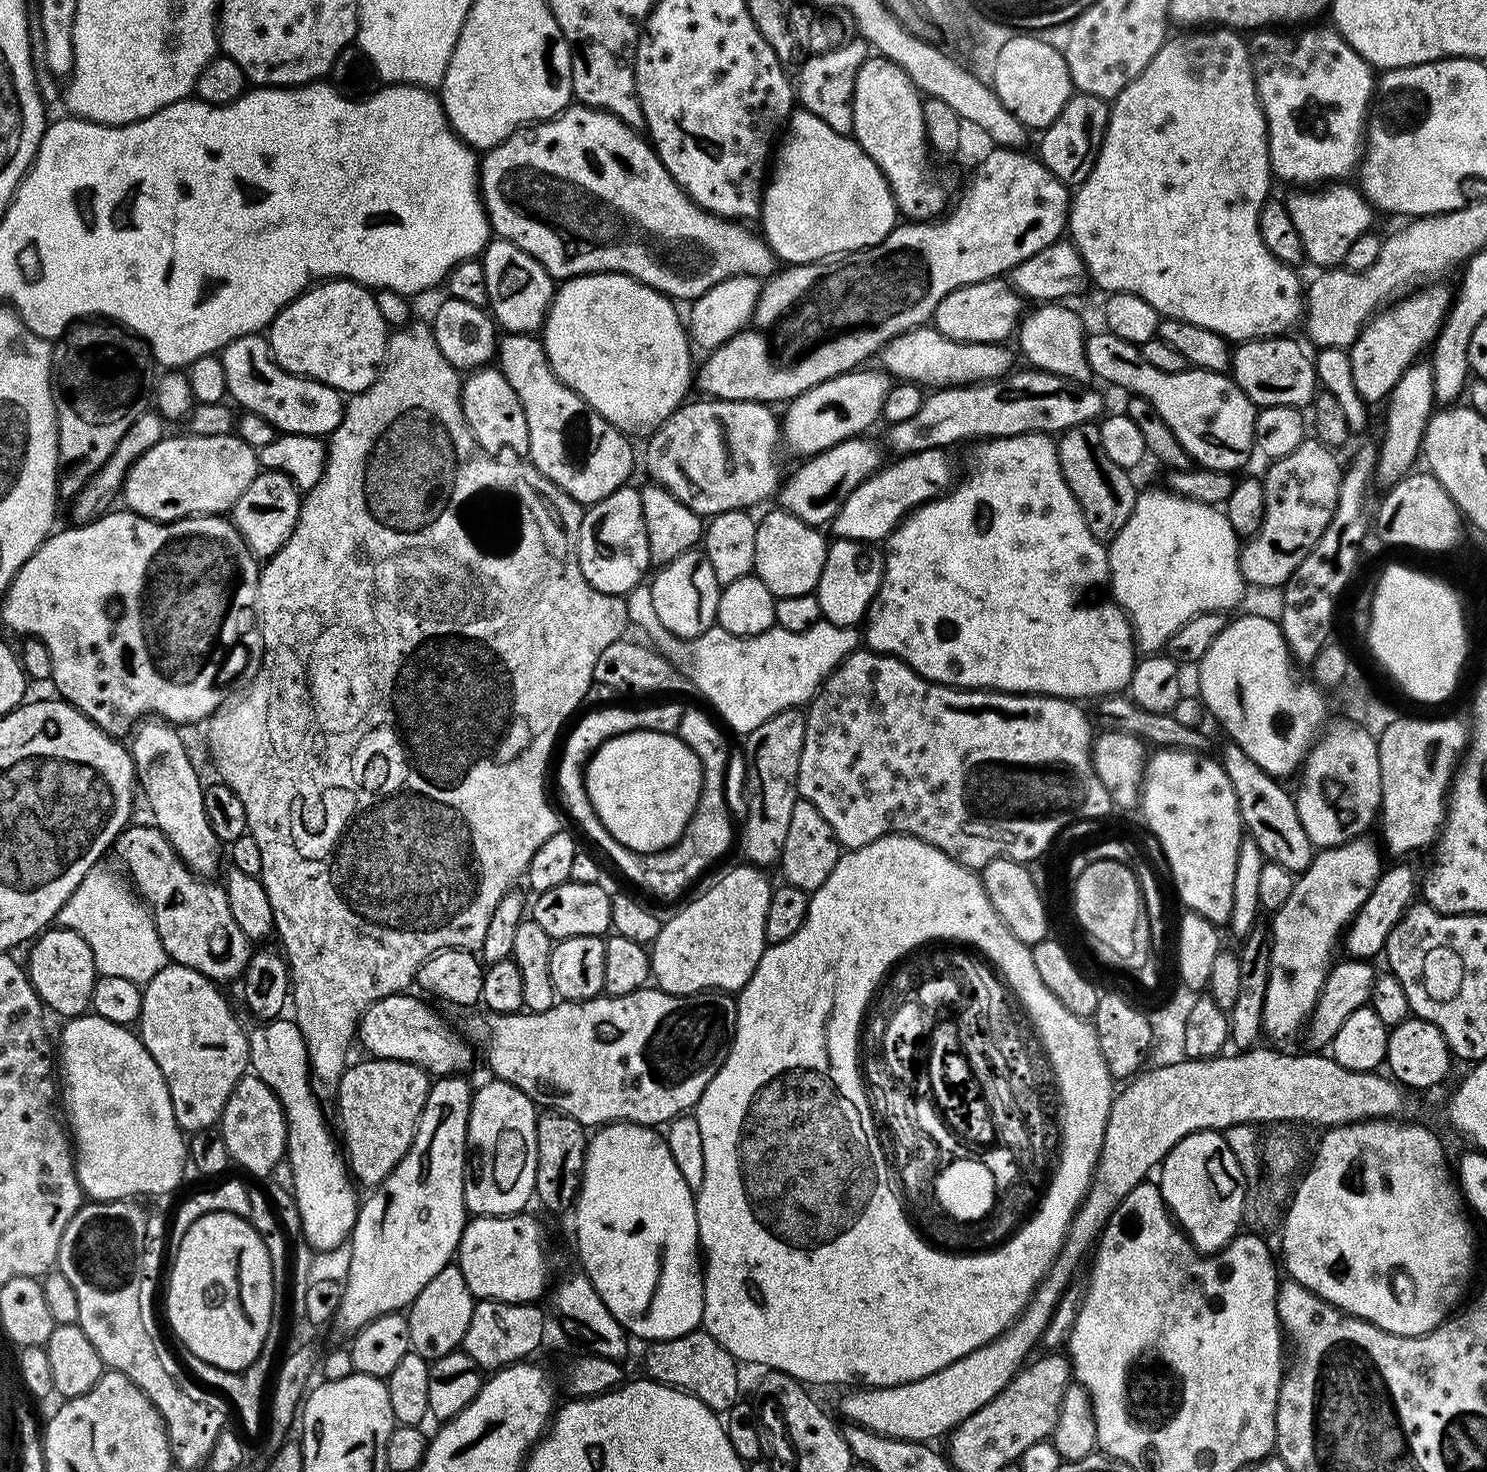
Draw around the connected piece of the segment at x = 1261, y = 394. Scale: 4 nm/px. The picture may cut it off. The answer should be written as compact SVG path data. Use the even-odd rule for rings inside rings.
M1257 338L1243 341L1232 353L1230 375L1236 381L1237 386L1251 398L1252 403L1260 408L1290 406L1304 410L1307 409L1307 404L1309 407L1316 399L1318 391L1316 365L1313 357L1304 353L1304 348L1298 341L1284 339L1288 338Z

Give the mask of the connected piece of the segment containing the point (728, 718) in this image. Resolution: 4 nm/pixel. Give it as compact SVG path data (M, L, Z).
M642 582L628 592L626 610L629 625L633 629L641 628L649 636L651 647L661 656L676 662L680 662L683 656L688 659L682 664L682 671L692 681L695 691L700 691L716 707L715 715L729 729L732 727L741 734L758 730L766 718L774 718L774 714L782 710L807 705L832 671L862 644L859 627L843 628L822 618L805 632L791 632L773 626L769 632L757 636L735 636L714 626L696 639L687 641L683 652L676 648L676 635L658 622L652 590L647 583Z

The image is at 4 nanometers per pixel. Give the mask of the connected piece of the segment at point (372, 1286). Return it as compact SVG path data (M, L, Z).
M463 1075L445 1076L437 1079L435 1083L429 1087L428 1097L424 1103L424 1109L420 1115L420 1121L416 1127L416 1133L412 1139L412 1145L406 1155L400 1159L398 1166L394 1166L394 1170L387 1176L381 1184L375 1185L371 1189L372 1192L368 1197L363 1197L362 1203L356 1210L356 1221L350 1233L350 1245L352 1249L348 1252L348 1277L343 1277L342 1291L340 1293L340 1301L338 1302L338 1310L334 1317L334 1324L337 1324L342 1331L347 1334L355 1334L361 1328L365 1328L374 1318L385 1316L388 1312L400 1312L407 1309L409 1304L414 1302L414 1298L418 1298L418 1294L426 1286L426 1282L430 1282L430 1278L434 1278L434 1274L438 1274L444 1268L449 1267L453 1263L456 1255L456 1247L460 1245L460 1239L464 1233L464 1225L469 1219L470 1213L464 1207L464 1173L466 1171L466 1130L468 1129L468 1119L470 1118L470 1106L472 1105L473 1085L468 1085L464 1081Z

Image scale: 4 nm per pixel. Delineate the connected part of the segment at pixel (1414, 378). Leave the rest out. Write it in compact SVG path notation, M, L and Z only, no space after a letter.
M1421 358L1411 364L1398 378L1394 390L1388 396L1384 412L1384 437L1378 440L1378 455L1376 457L1377 485L1391 486L1397 484L1401 478L1413 471L1416 456L1421 455L1424 443L1424 432L1427 430L1428 420L1434 413L1434 374L1432 365L1427 359Z

